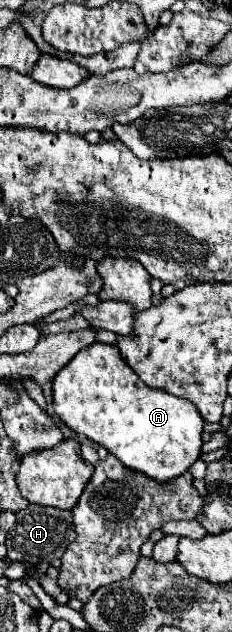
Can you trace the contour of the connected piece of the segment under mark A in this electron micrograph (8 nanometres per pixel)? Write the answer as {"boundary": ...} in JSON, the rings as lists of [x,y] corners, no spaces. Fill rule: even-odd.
{"boundary":[[[95,342],[83,348],[75,358],[63,366],[53,378],[53,410],[55,414],[75,432],[87,436],[89,440],[105,446],[113,456],[117,456],[127,468],[139,470],[157,482],[167,482],[183,474],[201,454],[201,432],[203,418],[195,410],[193,402],[175,398],[173,394],[149,388],[139,380],[139,376],[121,358],[119,348],[111,344]]]}

